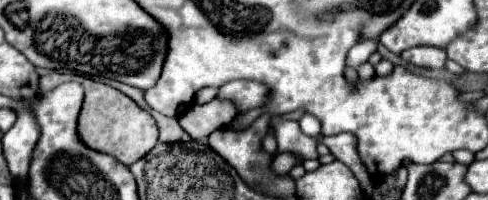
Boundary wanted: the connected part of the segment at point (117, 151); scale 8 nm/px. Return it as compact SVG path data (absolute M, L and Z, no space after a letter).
M49 73L45 77L41 77L41 87L45 91L57 87L63 81L69 79L77 79L83 89L85 89L85 101L83 101L83 109L79 115L79 137L83 139L83 143L91 149L103 151L113 155L117 161L121 161L123 165L131 165L137 159L141 159L147 151L153 149L153 145L159 139L159 129L155 119L143 111L133 99L129 99L127 95L115 91L113 87L107 87L103 83L95 83L89 81L85 77L75 77L75 75L59 75L59 73Z

